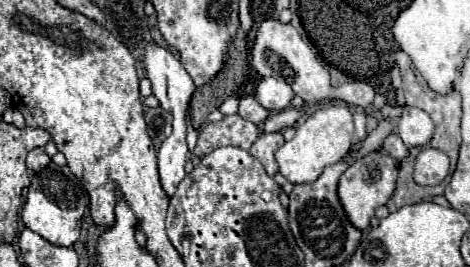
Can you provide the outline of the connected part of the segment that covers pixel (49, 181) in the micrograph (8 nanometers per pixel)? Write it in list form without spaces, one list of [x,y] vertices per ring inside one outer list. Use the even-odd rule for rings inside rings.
[[[47,167],[31,179],[27,201],[21,211],[21,219],[31,231],[41,235],[49,243],[71,247],[79,239],[79,223],[83,219],[85,207],[87,207],[87,195],[83,193],[81,183],[73,175]]]

